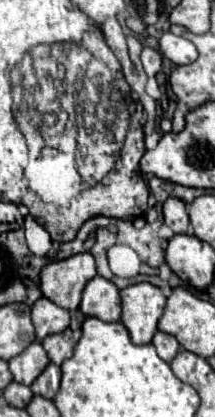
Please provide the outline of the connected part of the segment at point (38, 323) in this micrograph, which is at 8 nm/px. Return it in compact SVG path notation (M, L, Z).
M39 298L31 308L31 318L35 326L35 334L39 340L45 336L63 332L69 326L69 310L53 304L47 298Z

